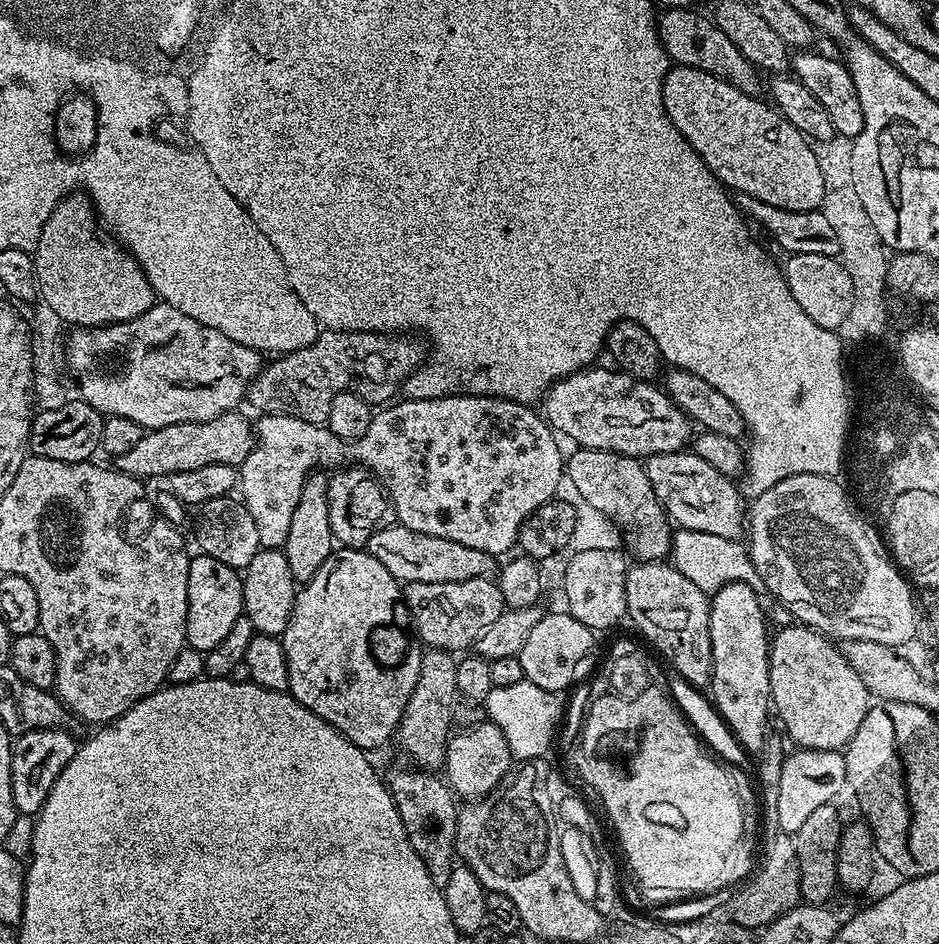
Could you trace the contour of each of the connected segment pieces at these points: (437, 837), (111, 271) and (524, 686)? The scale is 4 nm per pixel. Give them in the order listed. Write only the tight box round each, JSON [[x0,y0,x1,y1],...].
[[386,766,458,890],[33,225,156,327],[482,680,562,762]]

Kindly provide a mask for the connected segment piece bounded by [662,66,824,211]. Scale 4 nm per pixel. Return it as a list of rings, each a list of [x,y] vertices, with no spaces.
[[[679,66],[669,67],[664,85],[662,86],[662,98],[664,99],[664,109],[670,118],[670,122],[674,122],[674,126],[682,134],[682,138],[686,138],[686,142],[690,142],[690,146],[702,158],[702,162],[706,162],[706,166],[711,172],[718,177],[721,184],[733,193],[749,195],[750,198],[758,198],[761,202],[766,202],[767,205],[778,206],[781,210],[788,211],[814,211],[823,205],[824,202],[824,179],[821,175],[821,169],[818,166],[817,159],[814,156],[812,149],[813,141],[809,140],[795,129],[790,122],[784,120],[783,116],[777,111],[771,103],[763,104],[760,98],[750,93],[743,93],[742,90],[736,89],[734,86],[723,81],[720,77],[715,77],[714,74],[703,72],[700,69],[685,68]]]

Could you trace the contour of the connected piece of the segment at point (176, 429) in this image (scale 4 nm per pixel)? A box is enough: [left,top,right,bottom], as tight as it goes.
[114,411,254,478]

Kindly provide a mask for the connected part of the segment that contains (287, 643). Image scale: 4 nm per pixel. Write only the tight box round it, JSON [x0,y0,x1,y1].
[282,547,422,750]

